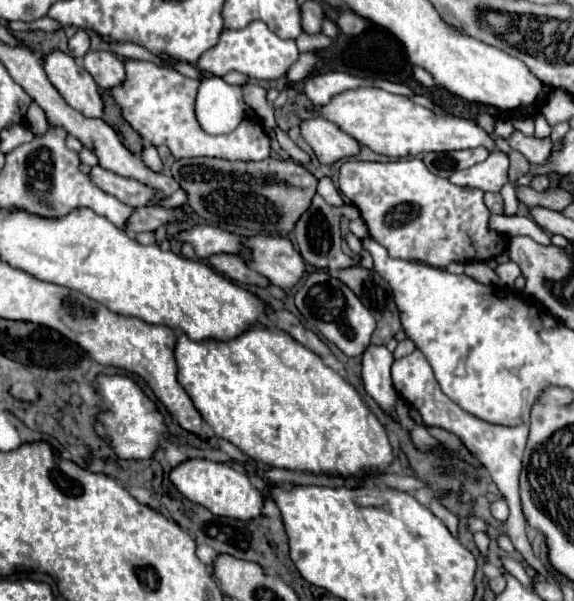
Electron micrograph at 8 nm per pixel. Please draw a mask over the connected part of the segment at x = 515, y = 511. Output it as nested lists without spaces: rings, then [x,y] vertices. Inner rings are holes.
[[[416,349],[416,353],[410,353],[410,355],[394,361],[394,365],[392,365],[392,381],[394,381],[394,387],[400,393],[400,397],[420,411],[420,415],[422,415],[426,425],[438,425],[438,427],[444,427],[450,433],[458,435],[462,439],[462,443],[466,445],[466,449],[490,471],[494,483],[498,485],[500,493],[504,495],[504,499],[510,505],[510,517],[506,521],[506,529],[508,529],[508,535],[510,535],[512,543],[516,545],[518,553],[528,561],[530,567],[534,567],[536,571],[546,575],[546,579],[550,583],[554,583],[554,579],[546,573],[546,569],[540,563],[540,559],[532,553],[532,545],[526,539],[526,533],[524,533],[526,519],[522,515],[520,497],[518,497],[518,475],[520,475],[520,467],[522,467],[522,455],[524,455],[524,449],[526,449],[528,425],[518,425],[518,427],[492,425],[492,423],[486,423],[486,421],[482,421],[478,417],[470,417],[468,413],[460,411],[460,407],[442,393],[434,373],[432,373],[432,367],[428,365],[426,357],[418,349]]]

